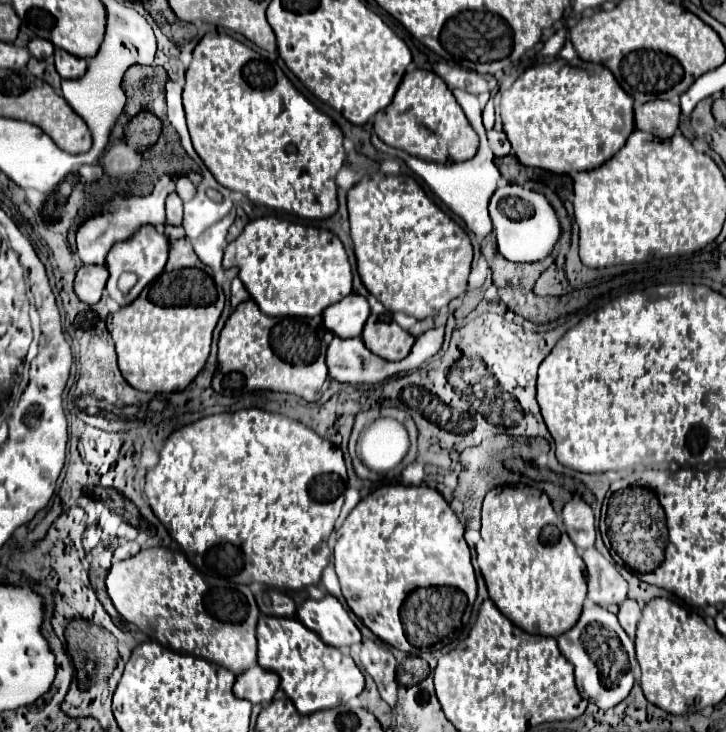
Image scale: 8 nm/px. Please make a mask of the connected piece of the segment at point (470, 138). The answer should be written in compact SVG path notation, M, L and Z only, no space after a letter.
M408 70L394 100L374 116L374 132L388 146L432 162L464 162L478 152L478 134L470 128L446 82L430 70Z

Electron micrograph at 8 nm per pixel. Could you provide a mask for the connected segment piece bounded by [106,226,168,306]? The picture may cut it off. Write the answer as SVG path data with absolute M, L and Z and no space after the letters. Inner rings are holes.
M146 226L146 228L140 228L140 232L136 232L128 242L118 242L114 244L114 248L108 252L106 256L106 268L110 272L110 278L108 278L108 292L110 292L110 298L116 300L120 306L126 306L130 304L140 292L142 288L150 286L154 278L162 272L164 264L166 264L166 258L168 258L168 238L164 234L160 234L154 226ZM122 272L134 272L138 276L138 284L124 296L116 290L116 280Z

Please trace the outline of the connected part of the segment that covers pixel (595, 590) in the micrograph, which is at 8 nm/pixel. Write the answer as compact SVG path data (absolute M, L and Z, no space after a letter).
M588 548L582 554L588 570L588 598L600 606L620 604L626 598L628 584L596 548Z

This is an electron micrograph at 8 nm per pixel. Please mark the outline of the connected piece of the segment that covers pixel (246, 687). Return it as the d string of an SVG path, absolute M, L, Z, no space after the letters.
M252 666L240 676L236 676L234 694L238 698L250 700L252 704L268 704L274 698L278 684L280 684L280 678L276 672L264 670L260 666Z

